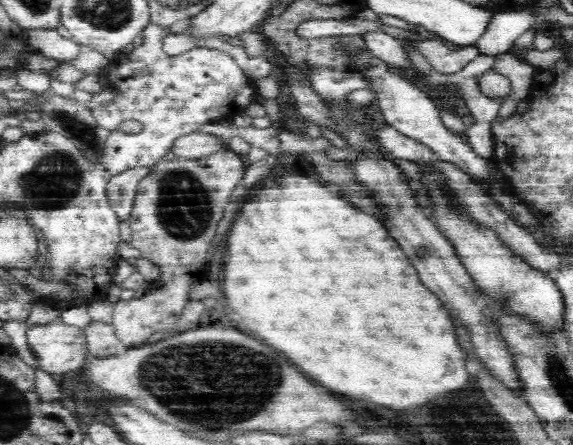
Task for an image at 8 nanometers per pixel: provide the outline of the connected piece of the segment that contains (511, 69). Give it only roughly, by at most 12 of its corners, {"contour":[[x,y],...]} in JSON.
{"contour":[[511,51],[495,55],[492,70],[512,81],[492,125],[510,118],[530,93],[537,68]]}

